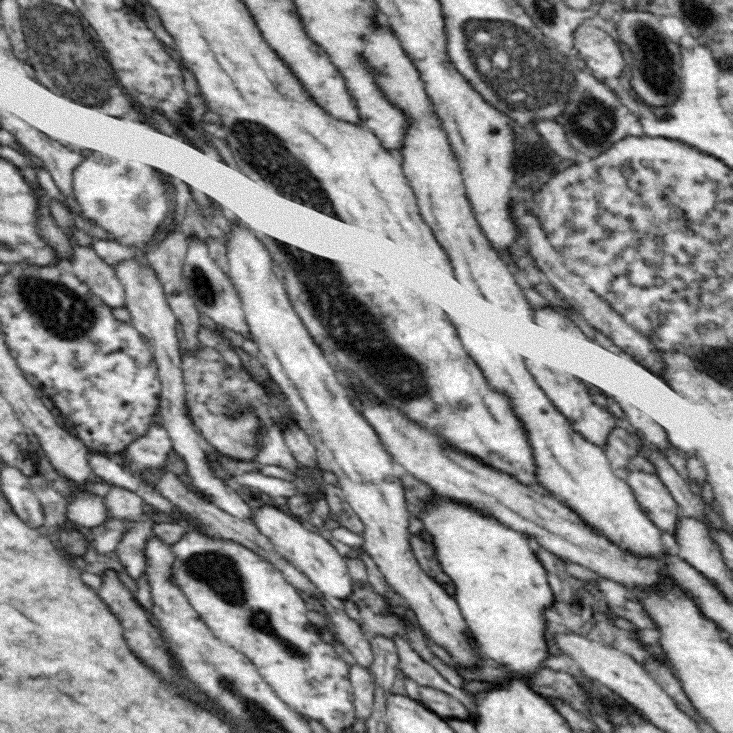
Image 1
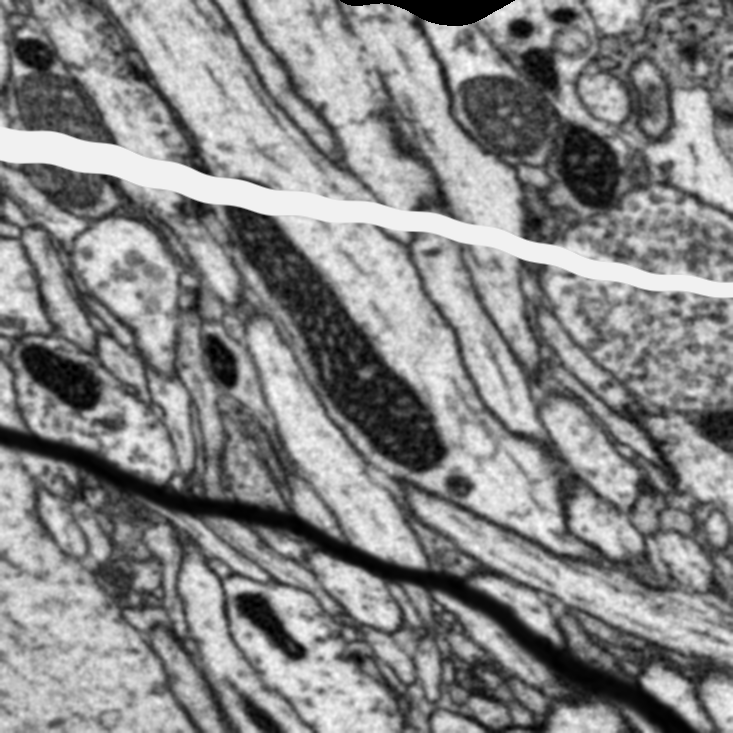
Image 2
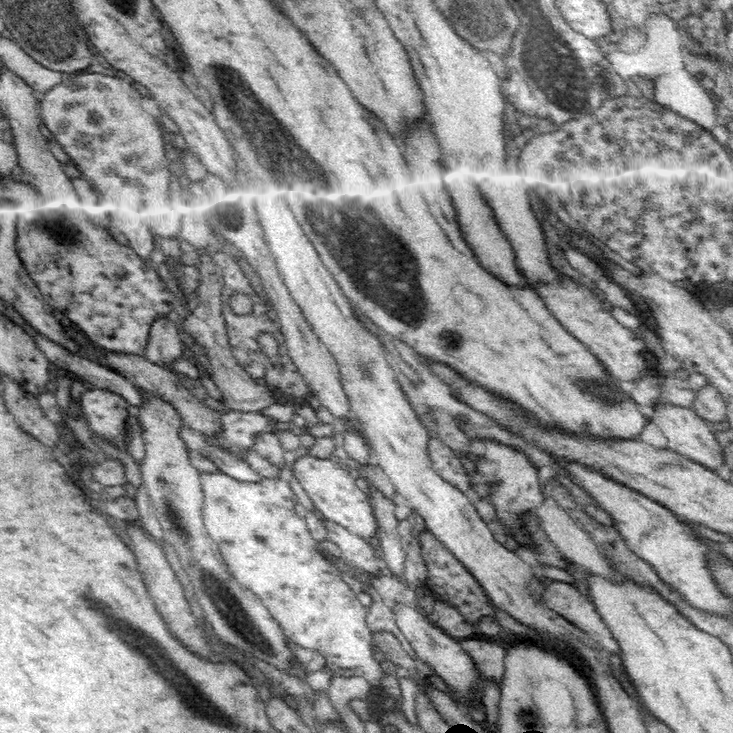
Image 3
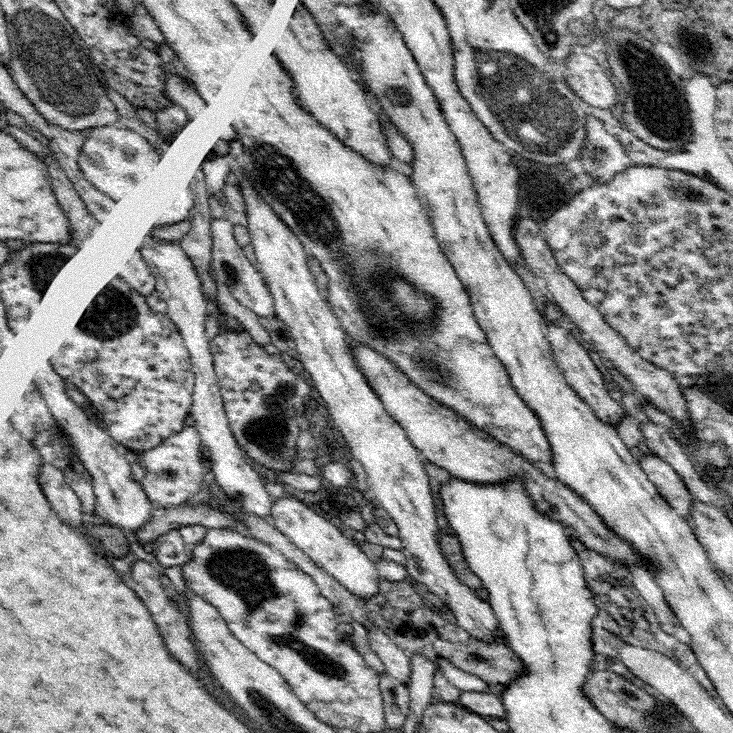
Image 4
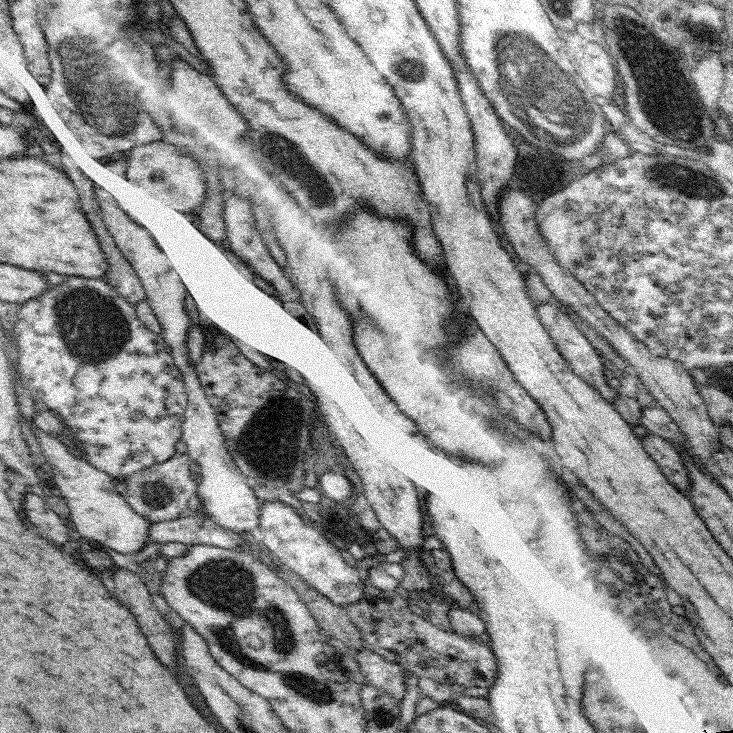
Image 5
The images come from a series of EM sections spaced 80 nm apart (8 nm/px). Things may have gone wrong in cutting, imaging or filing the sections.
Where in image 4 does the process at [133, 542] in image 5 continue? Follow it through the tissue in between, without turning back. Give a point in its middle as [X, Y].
[121, 500]

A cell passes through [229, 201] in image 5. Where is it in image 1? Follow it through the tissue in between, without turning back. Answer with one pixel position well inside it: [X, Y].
[212, 292]

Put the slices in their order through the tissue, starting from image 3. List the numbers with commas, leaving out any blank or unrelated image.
3, 2, 1, 4, 5

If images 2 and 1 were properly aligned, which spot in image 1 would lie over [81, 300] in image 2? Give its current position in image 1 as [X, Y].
[60, 221]

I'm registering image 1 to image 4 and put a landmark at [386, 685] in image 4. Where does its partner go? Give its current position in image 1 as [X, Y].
[363, 683]

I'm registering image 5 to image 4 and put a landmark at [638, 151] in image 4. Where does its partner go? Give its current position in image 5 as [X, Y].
[636, 136]

